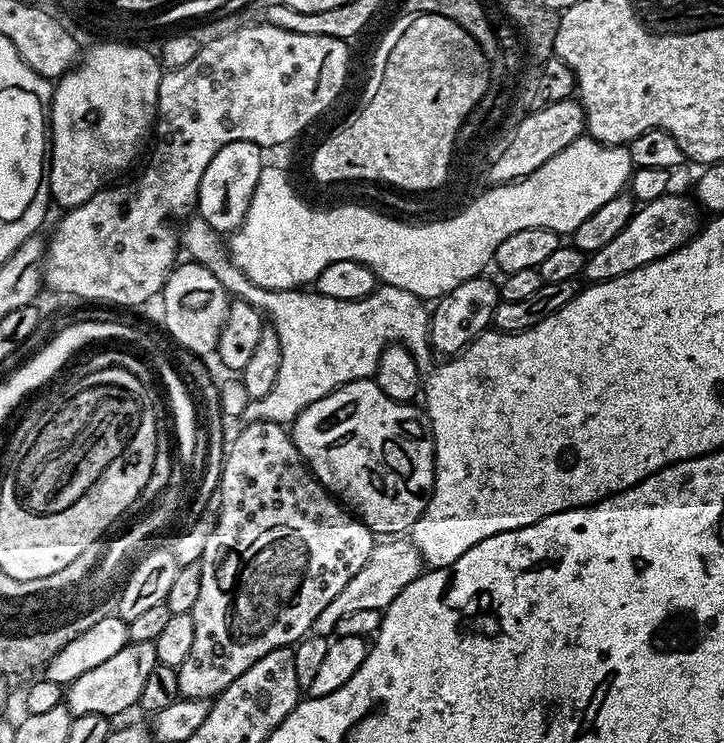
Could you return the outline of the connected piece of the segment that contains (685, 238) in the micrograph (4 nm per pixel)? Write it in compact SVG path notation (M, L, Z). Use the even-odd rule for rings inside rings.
M669 194L662 198L654 198L643 206L637 207L636 212L626 222L626 227L602 250L587 253L584 261L583 279L588 284L601 284L603 280L618 278L622 274L630 274L650 262L663 256L669 256L695 238L701 231L702 220L696 217L698 204L695 199L687 200L684 196Z

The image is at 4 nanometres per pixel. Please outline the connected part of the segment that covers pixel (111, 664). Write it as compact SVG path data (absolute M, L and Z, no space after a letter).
M153 642L141 644L127 643L114 658L102 662L102 666L94 666L94 670L86 670L82 678L66 688L66 707L73 717L94 714L115 718L119 712L127 708L136 708L140 702L142 686L146 686L146 678L150 678L150 670L156 668L156 646Z

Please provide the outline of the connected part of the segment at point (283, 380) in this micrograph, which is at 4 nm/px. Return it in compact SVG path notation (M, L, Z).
M378 286L366 298L343 300L342 298L326 298L313 294L308 290L286 288L273 291L264 300L262 312L270 319L270 327L280 335L282 348L282 366L280 376L274 378L274 387L270 394L261 400L249 400L248 409L243 414L245 421L265 420L285 426L291 425L296 415L310 402L318 402L326 394L330 394L343 384L349 384L353 378L372 378L376 374L376 359L385 344L406 344L411 352L415 352L420 362L430 356L430 316L424 312L425 301L416 297L410 290Z

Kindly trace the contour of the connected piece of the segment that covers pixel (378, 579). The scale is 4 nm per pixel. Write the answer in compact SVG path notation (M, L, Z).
M388 538L380 543L373 547L368 564L362 566L362 570L358 570L358 574L354 574L354 578L350 578L346 586L342 586L342 594L338 594L338 598L334 598L334 602L330 602L326 610L322 610L318 618L314 618L312 632L315 635L331 637L337 631L335 628L355 612L379 613L388 608L390 602L394 602L394 598L398 598L398 594L402 594L402 590L406 590L406 586L410 586L410 582L414 582L414 578L420 576L422 571L420 552L413 547L411 539Z

